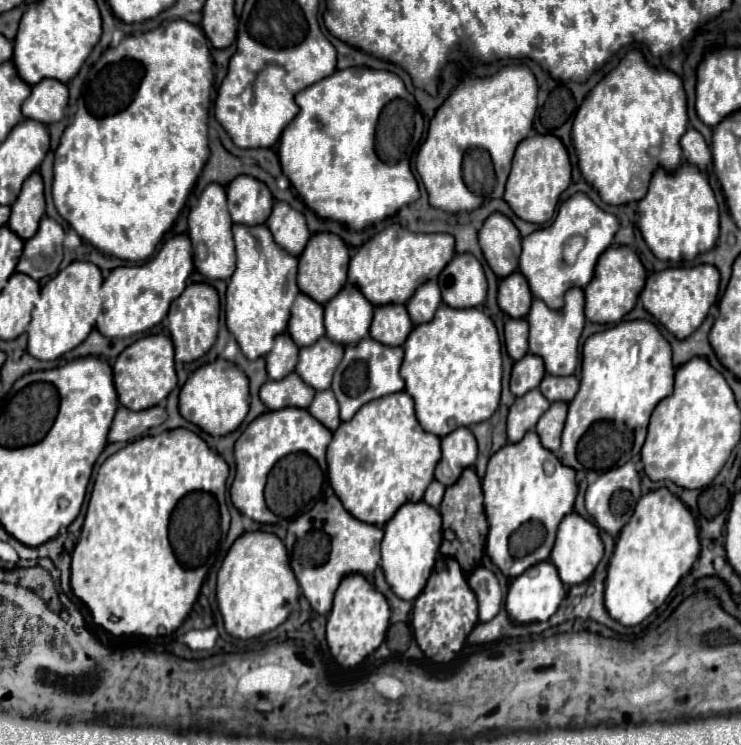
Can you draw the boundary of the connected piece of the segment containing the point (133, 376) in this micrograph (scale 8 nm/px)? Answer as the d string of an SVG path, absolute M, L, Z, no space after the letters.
M147 335L123 349L113 365L113 383L121 405L129 405L129 409L147 409L149 405L159 405L165 401L171 389L177 385L171 337Z

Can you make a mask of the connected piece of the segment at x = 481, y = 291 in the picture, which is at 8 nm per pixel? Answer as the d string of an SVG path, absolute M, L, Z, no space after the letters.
M457 253L439 275L443 303L457 309L481 307L487 297L487 279L481 263L471 253Z

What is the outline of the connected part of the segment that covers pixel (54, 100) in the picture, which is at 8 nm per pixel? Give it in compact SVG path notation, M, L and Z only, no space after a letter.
M43 79L41 83L31 87L29 99L23 103L23 117L33 117L37 121L45 121L45 125L53 121L61 121L63 111L67 107L69 89L65 83L57 79Z

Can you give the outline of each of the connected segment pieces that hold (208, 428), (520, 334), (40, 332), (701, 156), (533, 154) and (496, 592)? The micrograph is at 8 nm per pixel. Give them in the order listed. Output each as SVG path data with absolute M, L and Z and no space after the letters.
M221 357L201 365L181 387L179 411L189 423L201 427L209 435L229 435L243 423L249 411L249 379L235 363L227 359L221 361Z
M507 319L505 321L505 329L503 329L503 335L505 335L505 347L507 347L507 353L513 361L521 359L529 349L527 349L527 335L529 335L529 325L525 319Z
M73 261L71 265L61 269L51 281L47 281L41 289L39 303L33 309L31 323L27 325L29 353L37 359L53 361L77 347L91 333L91 329L95 327L95 319L103 309L101 285L101 269L89 261Z
M689 127L687 133L681 137L681 147L683 147L683 159L691 165L697 165L701 171L707 169L707 165L711 163L711 151L703 139L703 135Z
M533 135L523 139L513 155L511 175L505 187L505 201L511 209L529 223L547 223L559 203L559 195L571 183L571 161L565 145L555 135Z
M477 567L469 577L469 585L479 601L479 621L491 621L499 613L503 603L503 593L497 577L493 575L493 571Z

